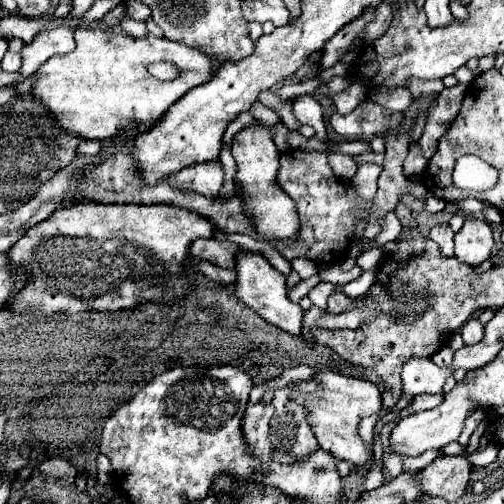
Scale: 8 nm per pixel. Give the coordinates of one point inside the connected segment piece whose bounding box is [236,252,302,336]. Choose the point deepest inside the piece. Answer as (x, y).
(263, 288)

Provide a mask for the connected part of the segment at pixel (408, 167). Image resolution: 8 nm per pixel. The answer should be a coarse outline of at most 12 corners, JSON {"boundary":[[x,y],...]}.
{"boundary":[[412,142],[404,160],[404,174],[422,174],[428,160]]}

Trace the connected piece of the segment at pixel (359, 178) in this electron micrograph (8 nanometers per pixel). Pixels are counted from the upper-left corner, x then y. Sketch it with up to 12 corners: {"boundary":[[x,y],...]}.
{"boundary":[[359,164],[352,185],[367,202],[377,192],[382,166]]}

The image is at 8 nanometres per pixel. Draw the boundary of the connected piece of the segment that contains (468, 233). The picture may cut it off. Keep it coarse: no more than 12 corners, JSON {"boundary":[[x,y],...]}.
{"boundary":[[467,217],[454,237],[454,256],[476,266],[490,258],[492,228]]}

